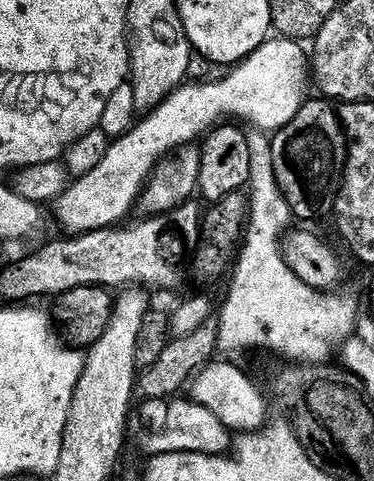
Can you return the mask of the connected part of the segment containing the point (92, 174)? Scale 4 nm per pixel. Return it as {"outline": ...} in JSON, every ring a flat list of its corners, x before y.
{"outline":[[273,37,267,39,252,55,247,56,241,64,235,65,229,72,228,76,214,82,202,82,200,84,190,84,191,82,183,83,181,87,173,92,162,104,160,107,153,110,153,112,145,115,140,121,137,121,132,129,127,131,124,135,117,137,110,145,110,148,105,152,103,161,96,166,95,170,89,171,87,175,81,176,78,179,73,181,73,184,60,195,59,198,54,202,54,207,56,207,56,216,59,222,70,232,76,234,82,234,84,232,97,232,102,228,115,227,119,225,123,220,122,218,126,217,128,212,137,205,140,196,144,192,151,176,153,175,156,167,164,160,166,157,169,157,172,153,175,153,177,150,193,145,196,141,199,141,202,137,205,137,206,133,217,127,217,124,223,120,230,120,233,118,238,118,234,116,241,116,241,118,246,121,247,125,251,127,258,127,267,132,278,131,279,128,289,127,296,116,300,111,303,111,305,107,305,102,308,98,308,93,306,93,306,84,309,85,310,82,310,62,308,59,308,54,303,50,305,48,299,41,289,40,286,37]]}

